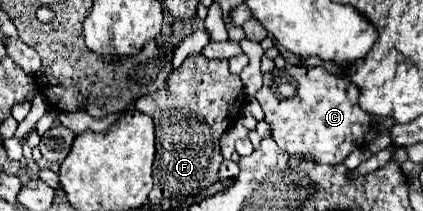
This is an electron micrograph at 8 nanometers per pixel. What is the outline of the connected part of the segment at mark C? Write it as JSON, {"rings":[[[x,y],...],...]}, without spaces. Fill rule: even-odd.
{"rings":[[[284,67],[284,69],[272,69],[264,73],[264,85],[260,91],[256,91],[256,99],[260,101],[266,117],[264,121],[272,127],[274,141],[286,149],[290,155],[300,155],[304,159],[314,159],[316,163],[326,165],[338,165],[342,163],[352,151],[364,147],[364,135],[372,127],[372,117],[360,109],[358,105],[358,87],[344,77],[328,73],[324,67]],[[296,81],[296,91],[292,97],[282,97],[276,91],[276,83],[288,83]]]}

